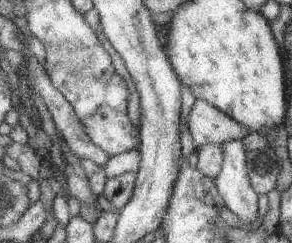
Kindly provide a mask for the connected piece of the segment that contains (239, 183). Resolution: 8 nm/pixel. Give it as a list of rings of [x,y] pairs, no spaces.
[[[228,141],[220,145],[223,153],[221,171],[214,179],[215,189],[228,211],[233,213],[241,227],[253,227],[257,215],[257,194],[251,187],[246,151],[241,141]]]

